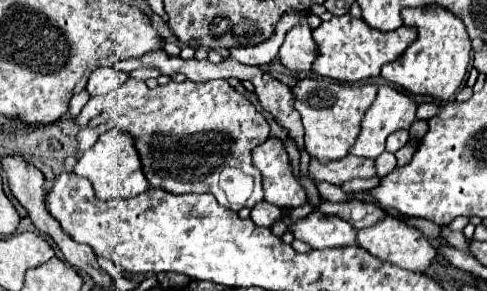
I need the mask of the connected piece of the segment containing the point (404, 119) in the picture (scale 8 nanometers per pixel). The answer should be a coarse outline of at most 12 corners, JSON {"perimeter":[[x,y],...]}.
{"perimeter":[[381,85],[351,147],[377,159],[387,135],[409,129],[417,103]]}

